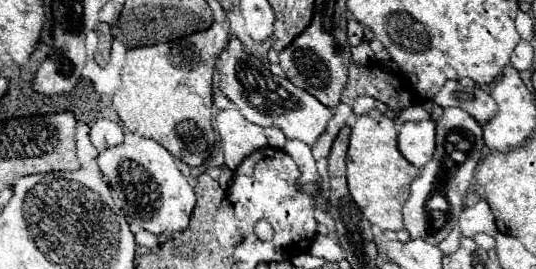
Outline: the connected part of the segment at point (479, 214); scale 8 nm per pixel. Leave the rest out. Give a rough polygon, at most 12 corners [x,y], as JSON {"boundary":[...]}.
{"boundary":[[485,199],[465,207],[457,227],[467,237],[499,232]]}

